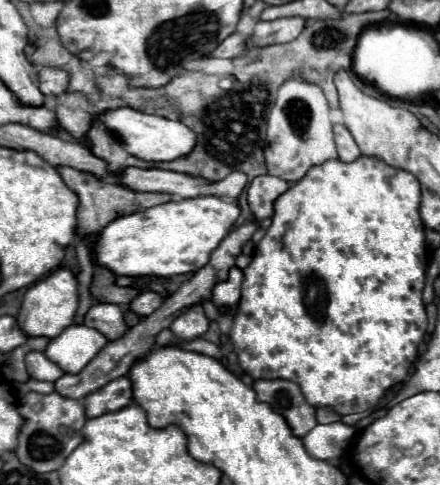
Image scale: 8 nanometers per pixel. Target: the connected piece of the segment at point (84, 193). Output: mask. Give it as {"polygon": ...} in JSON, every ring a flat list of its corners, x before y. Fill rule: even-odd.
{"polygon":[[58,166,58,174,62,176,64,184,78,194,78,234,88,234,90,238,96,238,96,234,114,218,122,214,132,214,138,210,146,210,150,204,164,204,170,202,170,194,152,194,152,192,132,192,126,186,116,186,116,184,104,184,100,182,94,174,74,170,70,166]]}

